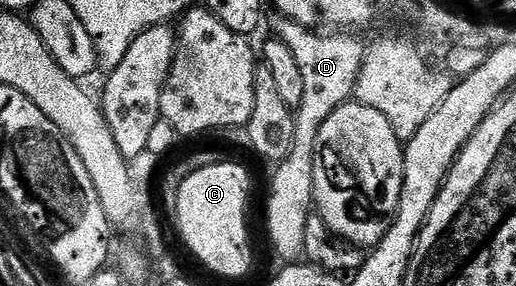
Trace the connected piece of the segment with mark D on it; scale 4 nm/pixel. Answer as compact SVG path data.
M278 21L276 37L291 48L303 76L303 104L295 111L295 144L293 150L276 167L273 183L269 186L269 238L273 241L273 250L282 258L282 263L293 264L302 257L305 248L305 229L311 211L314 209L313 189L315 188L315 144L319 136L319 128L323 128L323 120L335 112L335 108L344 106L354 97L354 90L359 80L360 70L364 64L367 51L366 43L361 43L353 32L318 32L308 26L300 26L298 22Z

